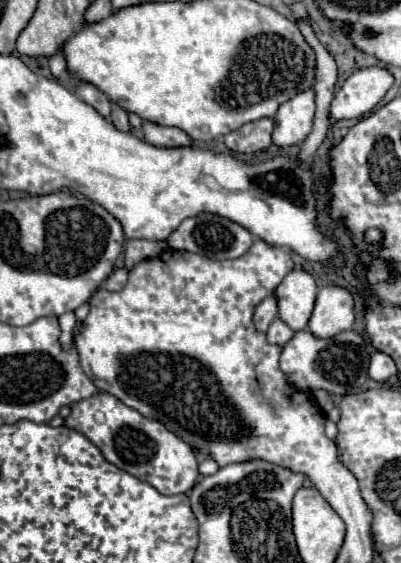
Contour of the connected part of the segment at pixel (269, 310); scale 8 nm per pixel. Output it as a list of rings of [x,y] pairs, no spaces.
[[[266,297],[254,311],[254,327],[258,333],[266,333],[268,325],[276,319],[278,307],[276,307],[276,299],[274,297]]]

